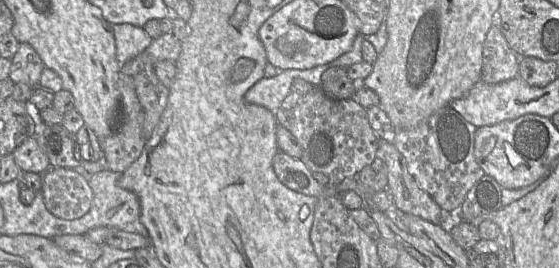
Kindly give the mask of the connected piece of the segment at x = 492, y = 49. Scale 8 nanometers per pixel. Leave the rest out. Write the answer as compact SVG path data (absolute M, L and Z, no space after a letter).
M492 26L483 44L481 81L499 84L519 77L519 60L501 28Z

